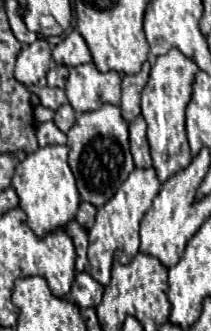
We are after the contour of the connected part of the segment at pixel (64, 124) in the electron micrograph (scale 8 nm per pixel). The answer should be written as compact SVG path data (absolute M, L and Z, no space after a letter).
M62 105L58 111L56 111L56 117L54 117L54 123L60 131L68 133L68 129L74 125L76 121L76 115L74 115L74 109L70 105Z

